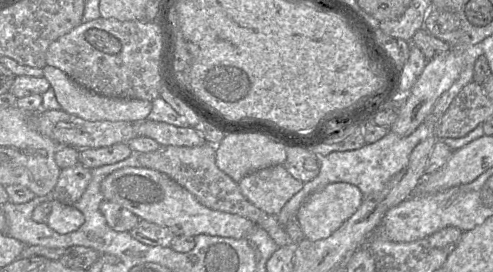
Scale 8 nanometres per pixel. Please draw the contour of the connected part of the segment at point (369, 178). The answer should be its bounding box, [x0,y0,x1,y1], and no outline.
[277,113,435,226]

